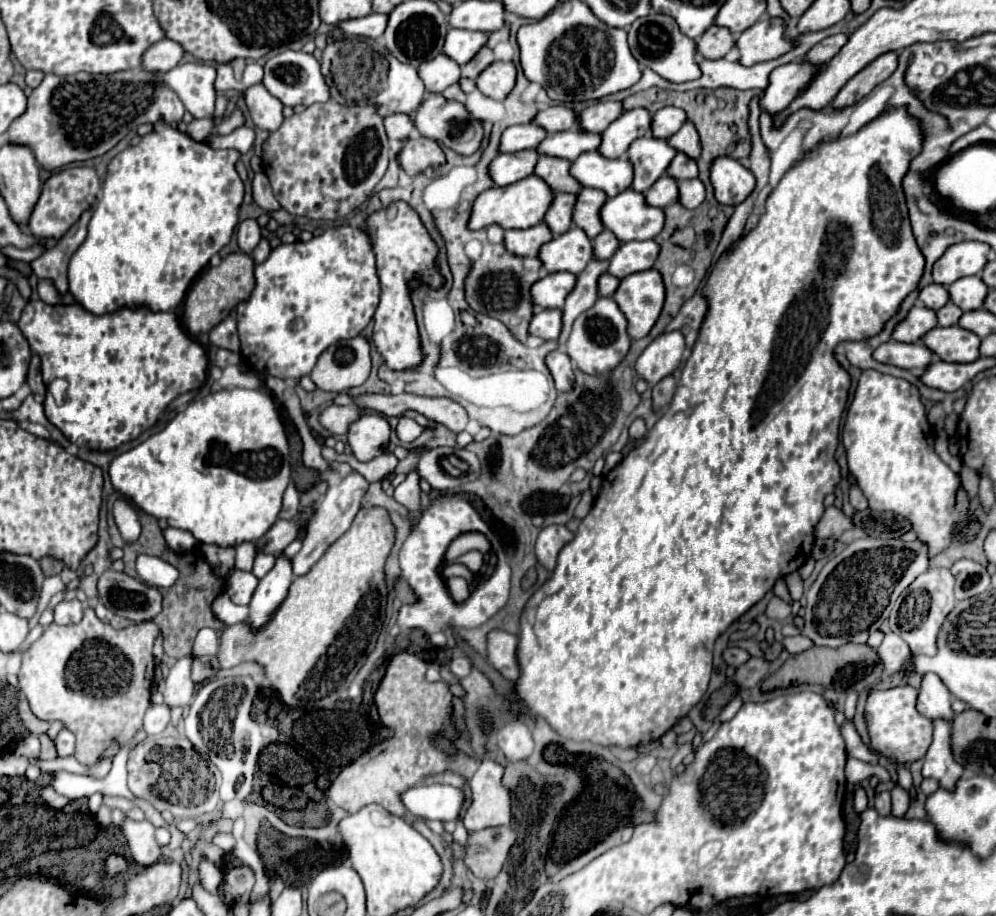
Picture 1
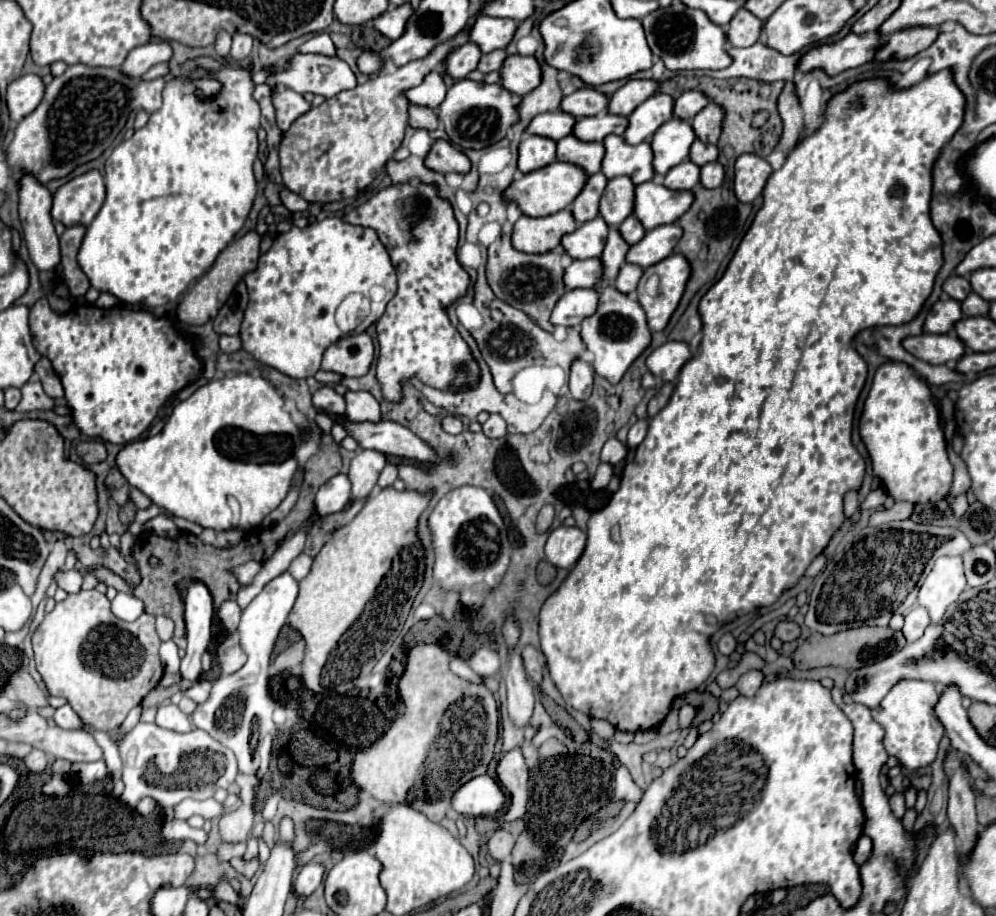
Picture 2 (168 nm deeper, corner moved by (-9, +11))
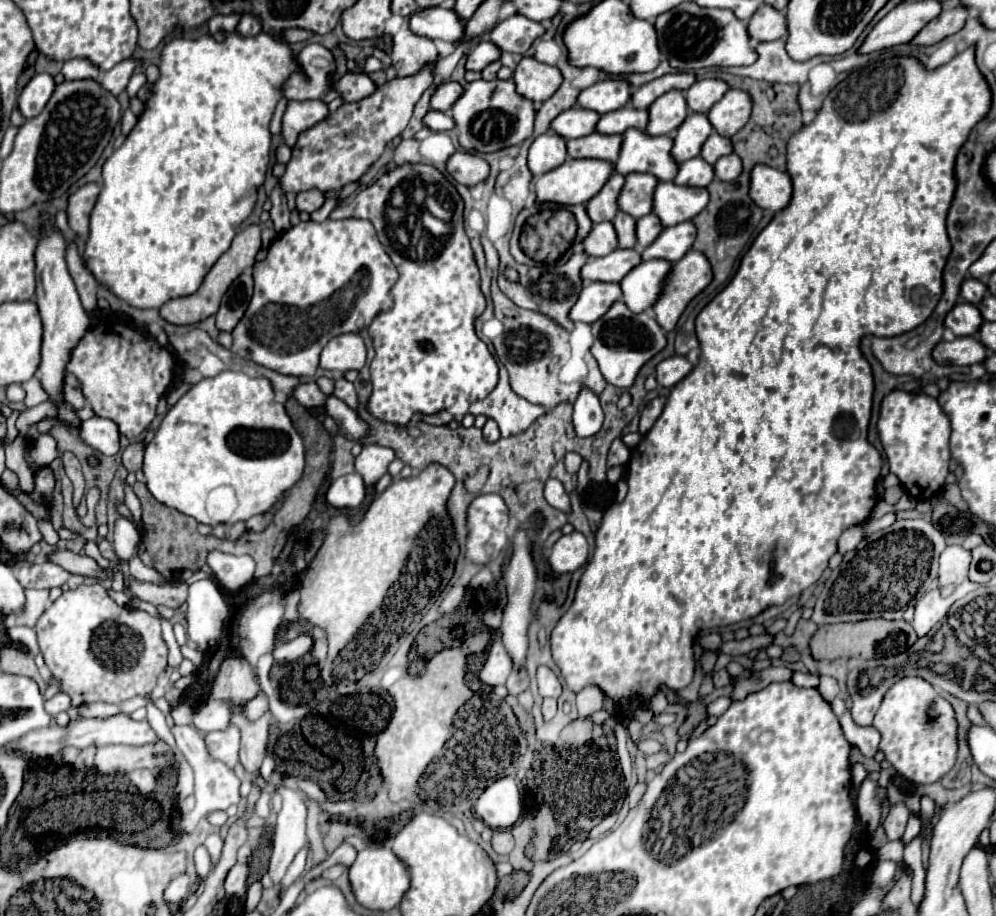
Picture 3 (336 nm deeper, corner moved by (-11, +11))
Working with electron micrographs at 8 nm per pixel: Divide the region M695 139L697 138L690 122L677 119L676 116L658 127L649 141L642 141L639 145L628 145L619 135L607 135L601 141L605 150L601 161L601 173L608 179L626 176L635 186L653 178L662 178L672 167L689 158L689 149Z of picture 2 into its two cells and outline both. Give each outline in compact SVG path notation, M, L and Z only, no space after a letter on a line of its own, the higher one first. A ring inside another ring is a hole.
M676 116L658 127L649 140L656 178L662 178L672 167L689 158L689 149L695 139L690 122Z
M610 134L601 143L605 150L601 161L601 173L606 178L626 176L635 186L656 178L649 141L642 141L639 145L628 145L621 136Z

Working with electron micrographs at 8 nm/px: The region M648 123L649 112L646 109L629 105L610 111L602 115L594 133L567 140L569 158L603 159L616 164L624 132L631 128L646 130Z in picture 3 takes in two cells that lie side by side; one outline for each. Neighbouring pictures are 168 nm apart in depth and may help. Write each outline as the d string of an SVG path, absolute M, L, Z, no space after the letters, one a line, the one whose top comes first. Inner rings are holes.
M629 105L602 115L595 132L604 135L624 134L631 128L646 130L648 123L649 112L646 109L636 109Z
M591 133L586 137L567 140L569 158L574 159L603 159L616 164L620 155L623 134L604 135Z

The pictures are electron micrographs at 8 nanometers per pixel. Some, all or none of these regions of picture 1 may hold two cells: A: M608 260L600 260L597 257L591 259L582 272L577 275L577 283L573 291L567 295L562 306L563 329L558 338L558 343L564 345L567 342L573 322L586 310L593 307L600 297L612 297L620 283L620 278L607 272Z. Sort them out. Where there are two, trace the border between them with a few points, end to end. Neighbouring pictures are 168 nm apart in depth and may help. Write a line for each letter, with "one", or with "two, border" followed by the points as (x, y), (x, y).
A: two, border (606, 272), (597, 281), (599, 297)

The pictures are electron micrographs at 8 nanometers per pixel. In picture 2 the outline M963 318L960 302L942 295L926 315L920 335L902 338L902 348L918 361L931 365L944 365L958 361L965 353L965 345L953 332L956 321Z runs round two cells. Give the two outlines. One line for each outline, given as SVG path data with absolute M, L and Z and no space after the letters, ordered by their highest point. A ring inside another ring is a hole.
M942 295L926 315L923 332L930 334L944 334L953 331L956 321L963 318L960 302Z
M953 331L944 334L922 332L920 335L902 338L902 348L914 355L918 361L931 365L944 365L958 361L965 353L965 345Z

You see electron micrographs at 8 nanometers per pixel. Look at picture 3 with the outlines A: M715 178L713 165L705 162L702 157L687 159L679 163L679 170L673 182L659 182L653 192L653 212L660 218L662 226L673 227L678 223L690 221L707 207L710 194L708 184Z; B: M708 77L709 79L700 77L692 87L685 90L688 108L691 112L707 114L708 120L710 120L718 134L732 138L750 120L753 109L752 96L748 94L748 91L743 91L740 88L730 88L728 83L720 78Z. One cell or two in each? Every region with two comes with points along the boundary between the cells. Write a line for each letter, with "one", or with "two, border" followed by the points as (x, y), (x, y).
A: two, border (672, 182), (680, 185), (706, 188)
B: two, border (731, 88), (718, 100), (707, 113)

